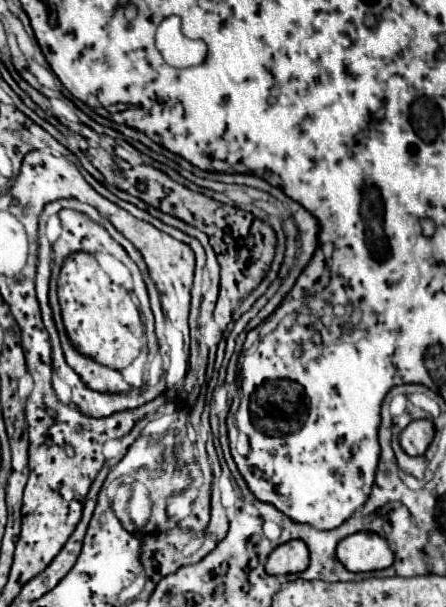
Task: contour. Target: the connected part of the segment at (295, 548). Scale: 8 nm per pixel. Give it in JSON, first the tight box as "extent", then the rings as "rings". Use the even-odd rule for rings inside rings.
{"extent":[266,539,308,575],"rings":[[[294,539],[288,543],[278,545],[270,555],[266,563],[266,571],[270,575],[288,575],[288,573],[300,573],[308,567],[308,547],[304,541]]]}

